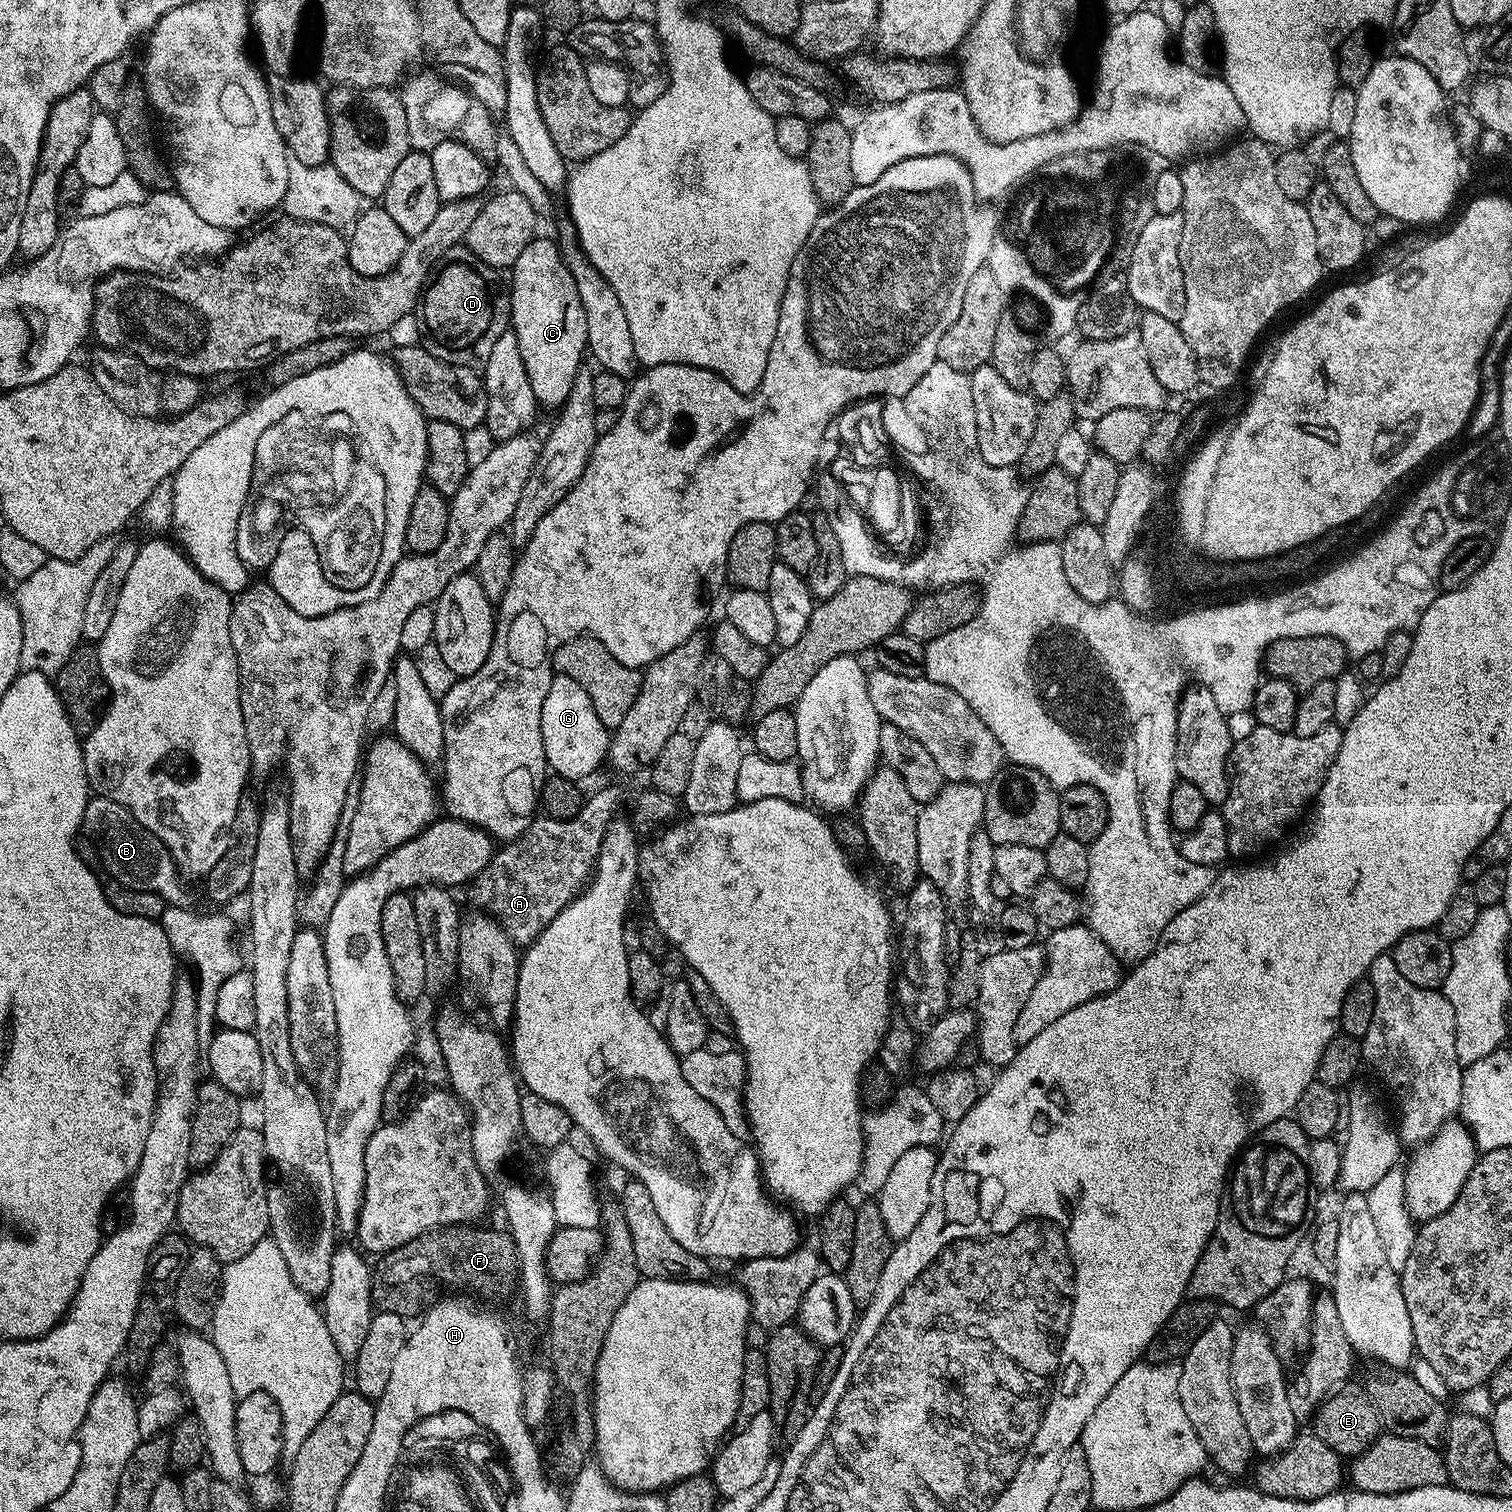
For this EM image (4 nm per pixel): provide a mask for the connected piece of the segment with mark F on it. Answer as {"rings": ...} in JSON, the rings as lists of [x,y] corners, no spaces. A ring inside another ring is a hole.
{"rings":[[[451,1224],[451,1225],[441,1225],[438,1228],[434,1228],[428,1232],[424,1232],[422,1235],[419,1235],[418,1238],[412,1239],[410,1242],[406,1244],[406,1246],[400,1246],[396,1248],[394,1251],[388,1251],[386,1253],[383,1253],[382,1255],[379,1255],[377,1257],[377,1264],[373,1265],[372,1268],[372,1282],[371,1282],[371,1296],[372,1296],[372,1303],[375,1307],[381,1308],[383,1311],[390,1311],[390,1312],[399,1312],[399,1313],[405,1313],[406,1306],[408,1304],[407,1298],[400,1294],[395,1294],[394,1288],[398,1288],[400,1286],[406,1286],[416,1280],[420,1280],[426,1276],[437,1276],[437,1278],[446,1283],[450,1284],[452,1286],[462,1286],[464,1288],[474,1288],[480,1292],[500,1292],[507,1288],[510,1280],[509,1276],[512,1275],[512,1277],[515,1275],[515,1272],[517,1271],[517,1259],[515,1257],[516,1255],[516,1244],[513,1241],[513,1238],[511,1237],[510,1233],[506,1231],[505,1229],[501,1230],[494,1230],[492,1228],[476,1228],[480,1226],[473,1226],[470,1224]]]}

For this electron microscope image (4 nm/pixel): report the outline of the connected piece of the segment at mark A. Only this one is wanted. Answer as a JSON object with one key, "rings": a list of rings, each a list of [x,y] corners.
{"rings":[[[604,788],[597,796],[589,795],[580,815],[568,821],[556,821],[549,818],[533,819],[529,828],[517,840],[509,840],[504,848],[493,855],[489,864],[470,881],[472,900],[481,913],[493,916],[506,930],[512,943],[527,946],[536,939],[537,934],[565,906],[580,895],[593,875],[596,861],[604,846],[604,835],[609,824],[617,819],[620,808],[620,792],[616,788]]]}

